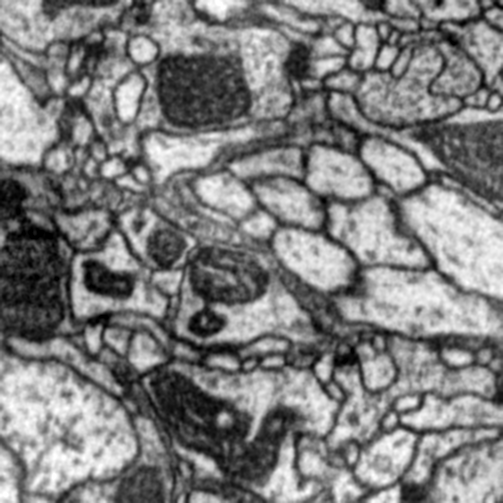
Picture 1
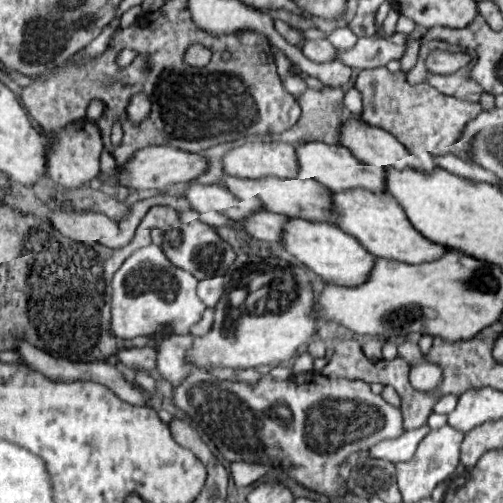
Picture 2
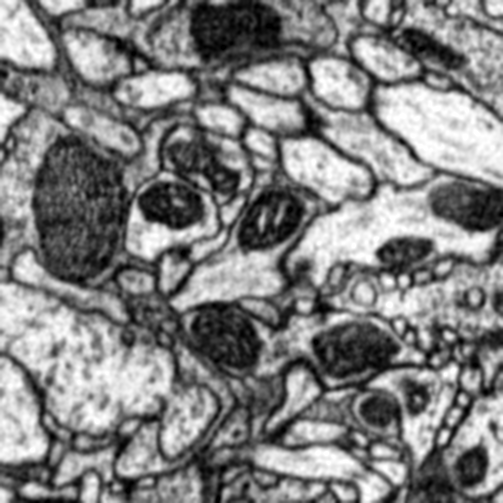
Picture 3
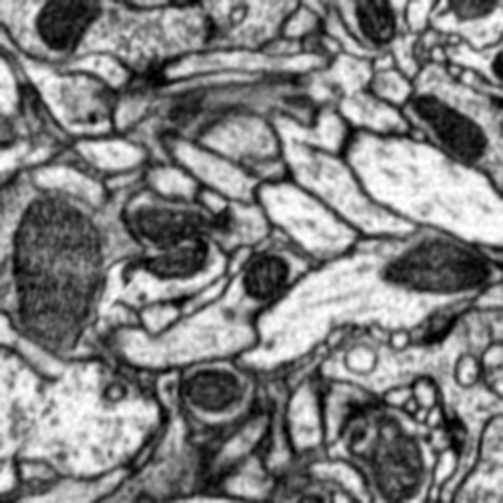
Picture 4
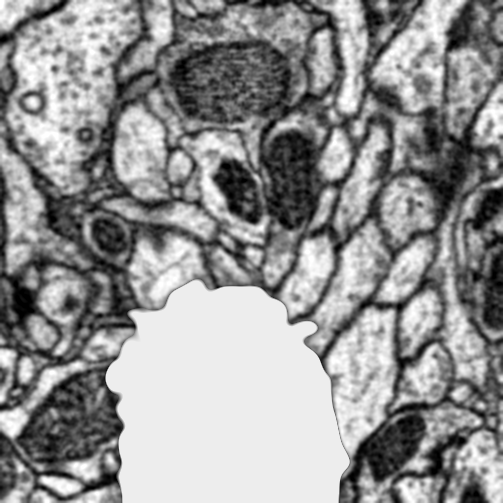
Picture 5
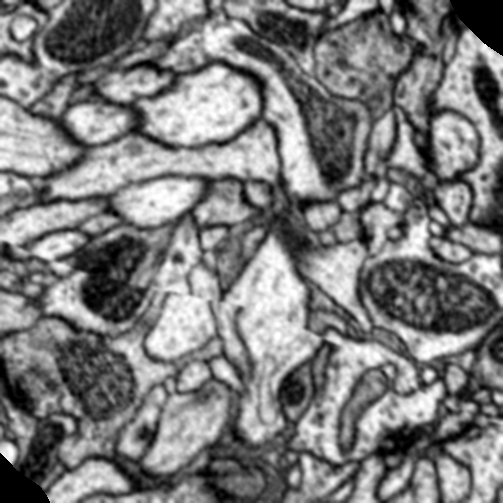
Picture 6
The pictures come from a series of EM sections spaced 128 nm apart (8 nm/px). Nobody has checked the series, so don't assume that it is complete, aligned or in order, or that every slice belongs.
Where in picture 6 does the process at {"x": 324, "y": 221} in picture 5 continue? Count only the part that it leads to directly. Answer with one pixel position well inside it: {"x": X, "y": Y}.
{"x": 98, "y": 223}

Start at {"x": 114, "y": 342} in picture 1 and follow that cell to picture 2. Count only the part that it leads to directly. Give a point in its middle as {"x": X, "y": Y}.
{"x": 138, "y": 359}

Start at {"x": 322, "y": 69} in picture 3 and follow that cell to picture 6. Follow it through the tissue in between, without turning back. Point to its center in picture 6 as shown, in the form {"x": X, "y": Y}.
{"x": 93, "y": 123}

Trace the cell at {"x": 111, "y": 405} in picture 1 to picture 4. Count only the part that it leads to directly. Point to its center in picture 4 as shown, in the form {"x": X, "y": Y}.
{"x": 54, "y": 410}

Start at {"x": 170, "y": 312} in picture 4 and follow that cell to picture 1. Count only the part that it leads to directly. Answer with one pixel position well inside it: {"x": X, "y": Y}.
{"x": 145, "y": 353}

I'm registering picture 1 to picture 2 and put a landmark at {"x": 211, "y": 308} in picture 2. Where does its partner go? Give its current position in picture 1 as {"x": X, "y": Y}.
{"x": 170, "y": 294}

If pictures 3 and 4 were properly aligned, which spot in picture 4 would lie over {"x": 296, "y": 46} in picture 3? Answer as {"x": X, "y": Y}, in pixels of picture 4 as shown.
{"x": 284, "y": 126}

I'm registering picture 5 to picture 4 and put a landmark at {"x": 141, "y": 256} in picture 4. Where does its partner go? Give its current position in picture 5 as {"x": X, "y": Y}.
{"x": 252, "y": 166}

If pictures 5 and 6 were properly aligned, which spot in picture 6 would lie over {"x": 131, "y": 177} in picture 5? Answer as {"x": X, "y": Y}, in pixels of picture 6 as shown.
{"x": 233, "y": 402}

